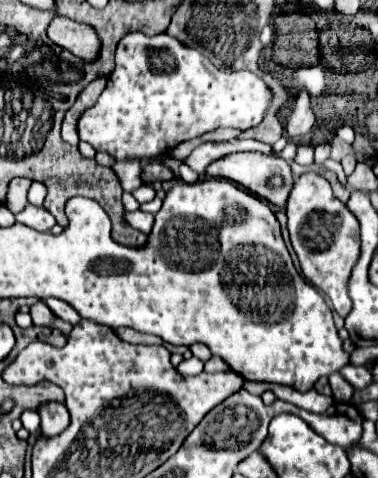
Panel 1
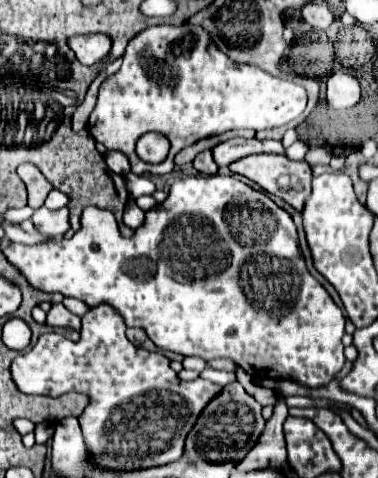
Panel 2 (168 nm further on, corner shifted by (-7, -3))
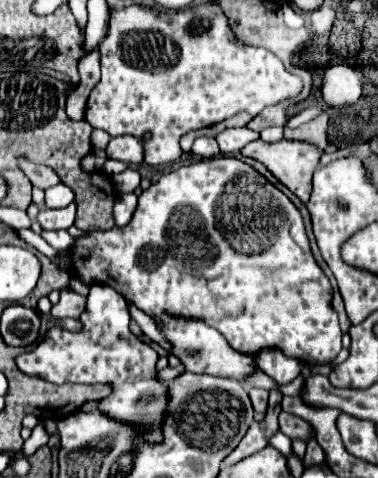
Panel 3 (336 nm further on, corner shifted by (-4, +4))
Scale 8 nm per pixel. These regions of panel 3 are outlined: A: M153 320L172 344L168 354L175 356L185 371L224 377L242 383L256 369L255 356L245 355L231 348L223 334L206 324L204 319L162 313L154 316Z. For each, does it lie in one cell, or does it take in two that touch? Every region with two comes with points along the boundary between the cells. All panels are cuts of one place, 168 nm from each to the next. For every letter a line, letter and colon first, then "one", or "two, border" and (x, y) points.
A: one

